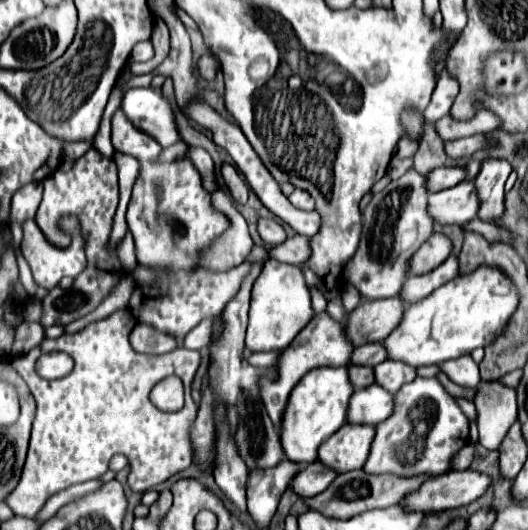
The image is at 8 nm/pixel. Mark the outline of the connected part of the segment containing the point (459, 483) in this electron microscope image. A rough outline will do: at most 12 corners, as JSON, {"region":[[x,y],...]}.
{"region":[[450,470],[402,502],[422,512],[460,508],[482,498],[492,478]]}

